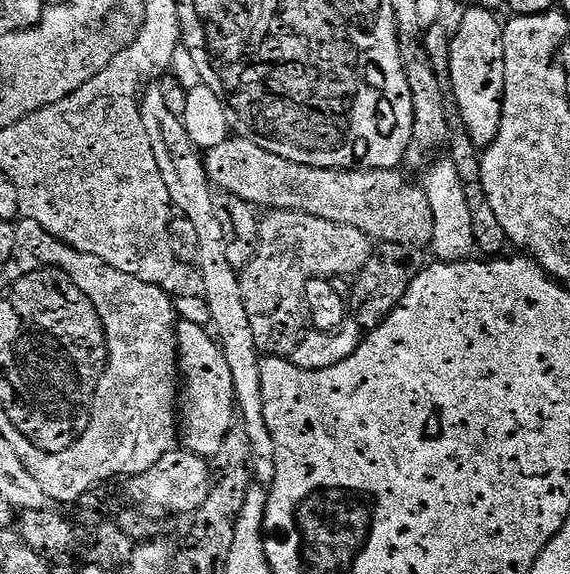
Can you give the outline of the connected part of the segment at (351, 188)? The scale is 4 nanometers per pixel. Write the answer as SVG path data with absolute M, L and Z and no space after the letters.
M231 137L226 139L220 145L216 145L211 151L205 152L204 162L206 165L206 176L209 177L211 184L219 192L235 195L240 197L240 201L248 201L255 209L262 209L266 207L267 212L272 211L295 211L296 213L308 213L312 217L320 217L324 221L332 221L336 225L348 225L352 229L361 229L366 232L371 231L370 235L382 235L387 239L401 240L402 245L409 247L421 247L423 249L429 248L432 241L432 205L428 205L428 197L425 190L421 186L418 187L410 179L405 179L401 174L401 170L395 169L393 171L364 171L361 169L339 169L333 167L332 169L320 169L319 167L309 167L308 165L300 165L296 161L288 161L284 157L276 157L276 153L268 153L268 149L260 149L260 145L256 145L247 139L239 139Z

